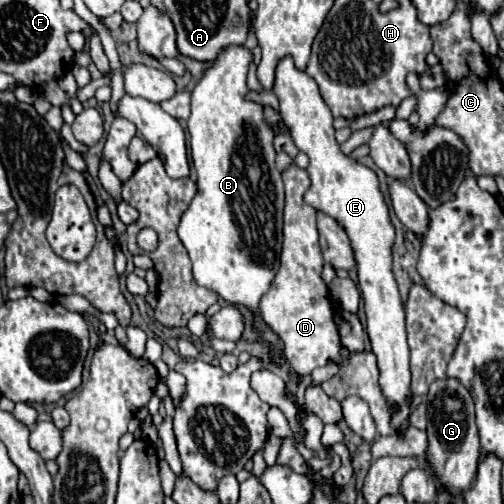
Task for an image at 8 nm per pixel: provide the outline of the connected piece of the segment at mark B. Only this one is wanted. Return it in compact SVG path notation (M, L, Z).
M230 44L218 52L216 60L204 70L192 90L188 132L192 162L198 174L198 192L180 220L178 236L190 254L192 274L200 286L214 290L226 302L258 310L258 302L270 288L270 282L280 266L284 184L280 172L276 170L276 152L272 146L274 132L264 118L264 108L254 100L246 100L246 74L250 64L252 52L246 46Z

